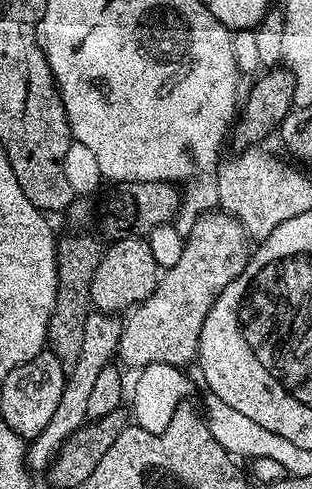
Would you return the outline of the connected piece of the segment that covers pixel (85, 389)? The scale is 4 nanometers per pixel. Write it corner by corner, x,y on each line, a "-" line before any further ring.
92,310
87,315
81,357
66,372
61,402
57,404
53,417
49,417
49,425
45,425
45,429
41,429
39,436
26,444
26,464
32,472
46,472
58,457
66,439
88,422
89,393
92,392
101,369
110,364
113,356
118,352
120,335
123,332
122,324
122,320
118,316
108,312

